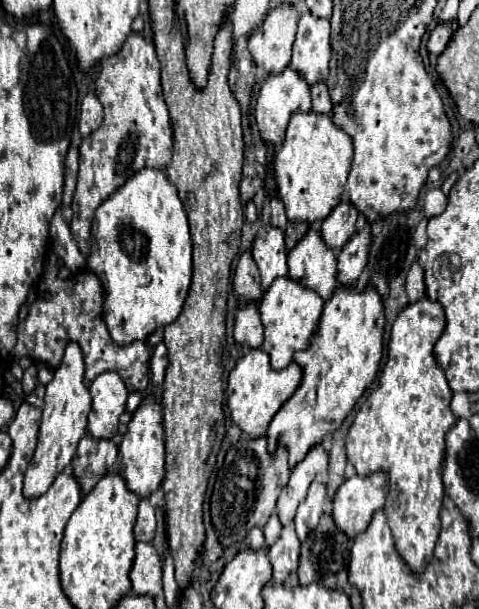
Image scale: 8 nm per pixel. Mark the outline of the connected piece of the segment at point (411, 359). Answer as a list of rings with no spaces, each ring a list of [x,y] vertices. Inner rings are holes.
[[[423,298],[399,312],[391,330],[389,354],[379,386],[355,414],[345,438],[347,460],[359,476],[377,470],[389,474],[391,490],[385,502],[385,514],[395,548],[413,574],[423,574],[433,558],[439,536],[439,510],[445,496],[441,482],[445,434],[457,422],[449,408],[453,392],[433,356],[433,346],[443,330],[445,312],[439,302]]]

